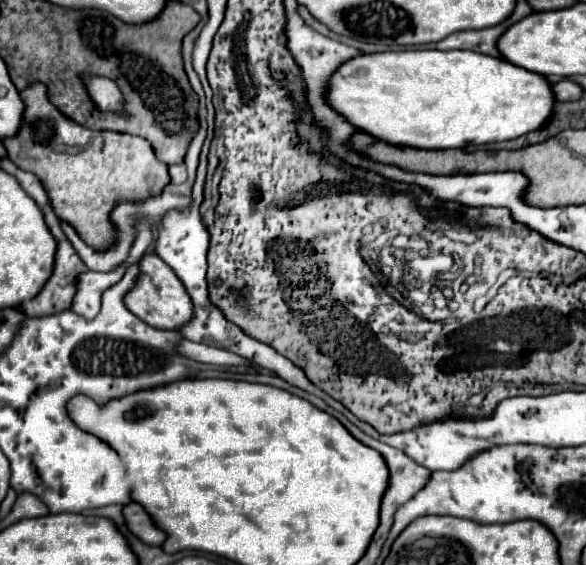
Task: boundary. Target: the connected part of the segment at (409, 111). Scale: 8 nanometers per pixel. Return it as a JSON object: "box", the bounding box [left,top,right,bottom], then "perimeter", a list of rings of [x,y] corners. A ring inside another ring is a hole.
{"box":[329,50,555,150],"perimeter":[[[403,50],[403,52],[381,52],[381,54],[363,54],[359,58],[353,58],[351,62],[345,62],[331,78],[329,82],[329,102],[335,110],[339,110],[339,114],[343,114],[351,124],[359,126],[359,130],[369,132],[371,136],[385,140],[389,144],[397,144],[397,146],[413,146],[413,148],[425,148],[425,150],[445,150],[445,148],[465,148],[469,144],[489,144],[489,142],[505,142],[505,140],[513,140],[519,138],[527,132],[533,132],[537,128],[541,128],[553,114],[553,106],[555,106],[555,94],[551,90],[549,80],[543,74],[537,72],[529,72],[521,66],[511,64],[505,58],[493,58],[487,54],[475,54],[471,50]]]}

